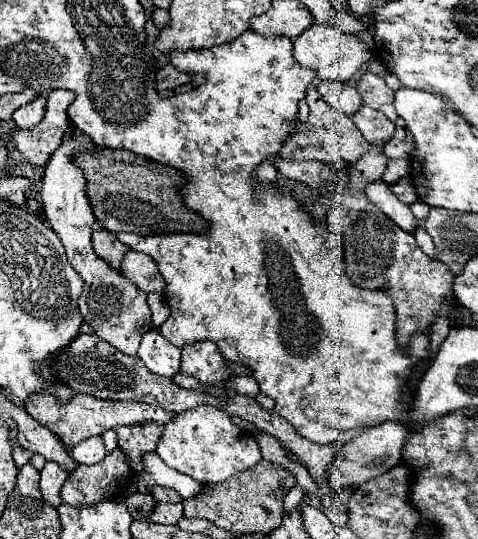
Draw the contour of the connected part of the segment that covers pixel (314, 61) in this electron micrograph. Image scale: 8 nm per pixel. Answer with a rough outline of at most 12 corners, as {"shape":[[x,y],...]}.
{"shape":[[313,23],[293,39],[299,65],[347,81],[375,59],[369,31]]}

